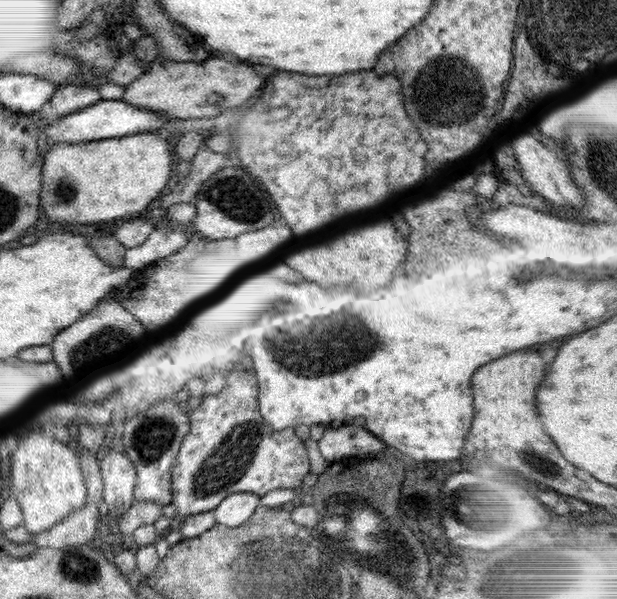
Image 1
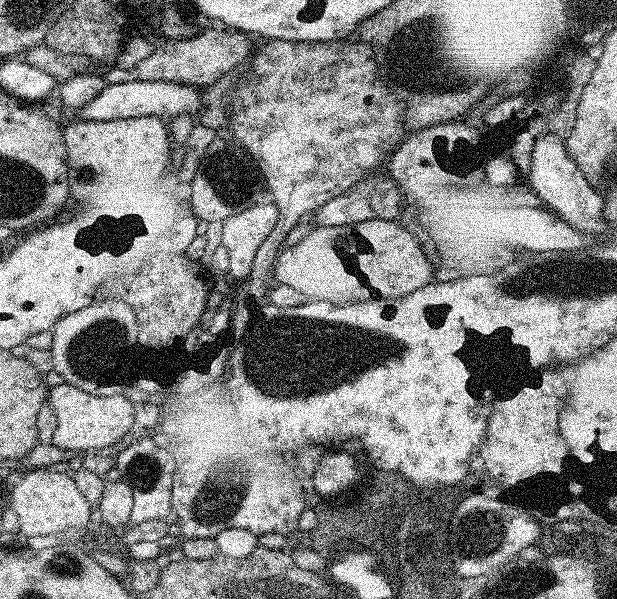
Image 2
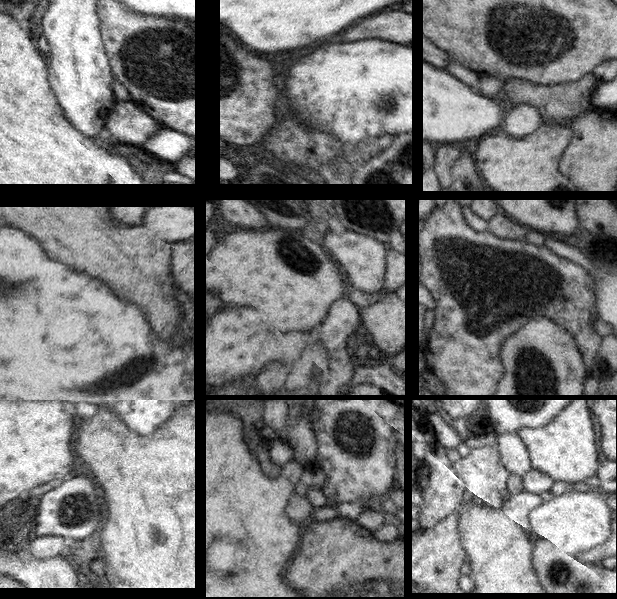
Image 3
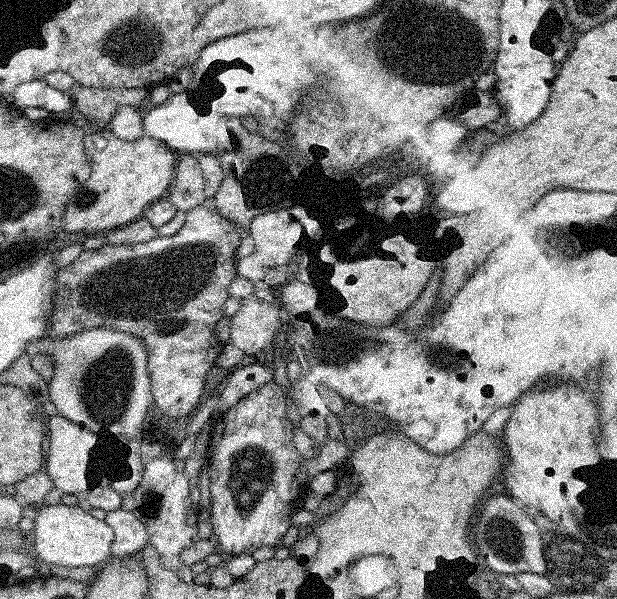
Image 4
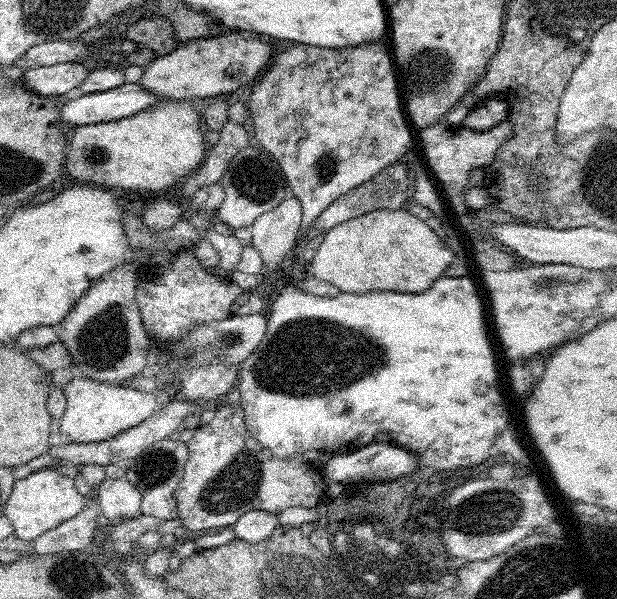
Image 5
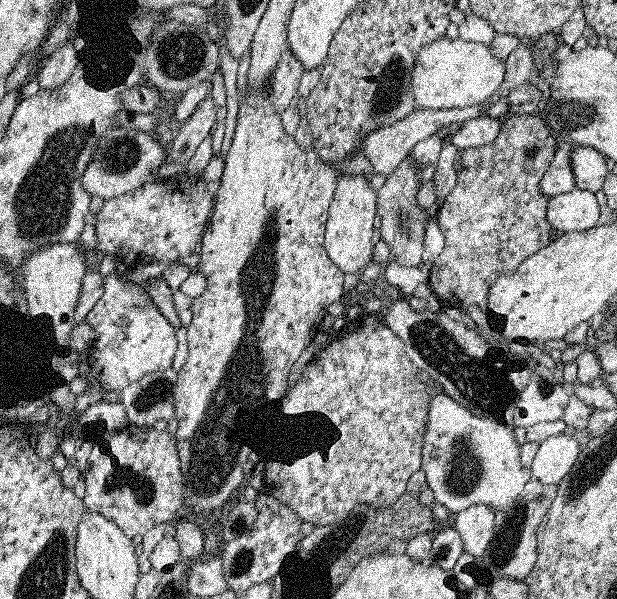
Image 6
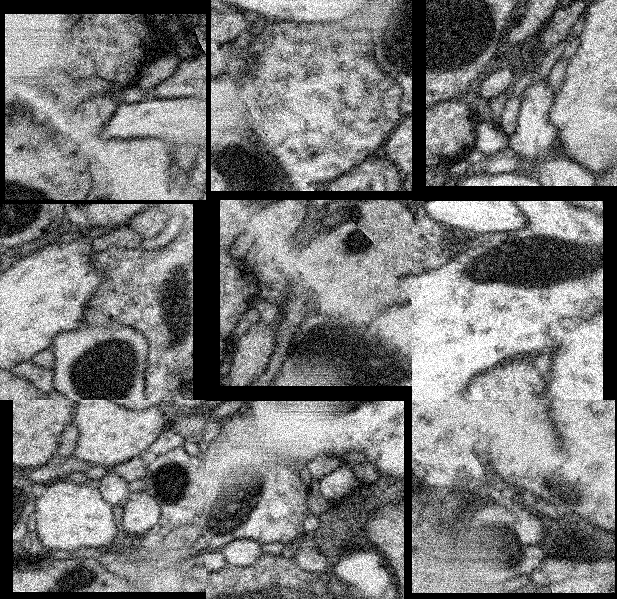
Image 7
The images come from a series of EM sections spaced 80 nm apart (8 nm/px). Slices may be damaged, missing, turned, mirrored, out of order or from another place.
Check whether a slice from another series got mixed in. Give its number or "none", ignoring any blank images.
6

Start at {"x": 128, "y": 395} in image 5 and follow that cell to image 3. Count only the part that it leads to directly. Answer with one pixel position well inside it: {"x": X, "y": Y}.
{"x": 565, "y": 447}

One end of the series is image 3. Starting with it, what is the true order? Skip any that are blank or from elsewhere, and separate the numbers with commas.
3, 4, 7, 2, 1, 5

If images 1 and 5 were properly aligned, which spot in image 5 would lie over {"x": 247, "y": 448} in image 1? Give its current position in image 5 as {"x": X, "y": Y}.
{"x": 252, "y": 470}

